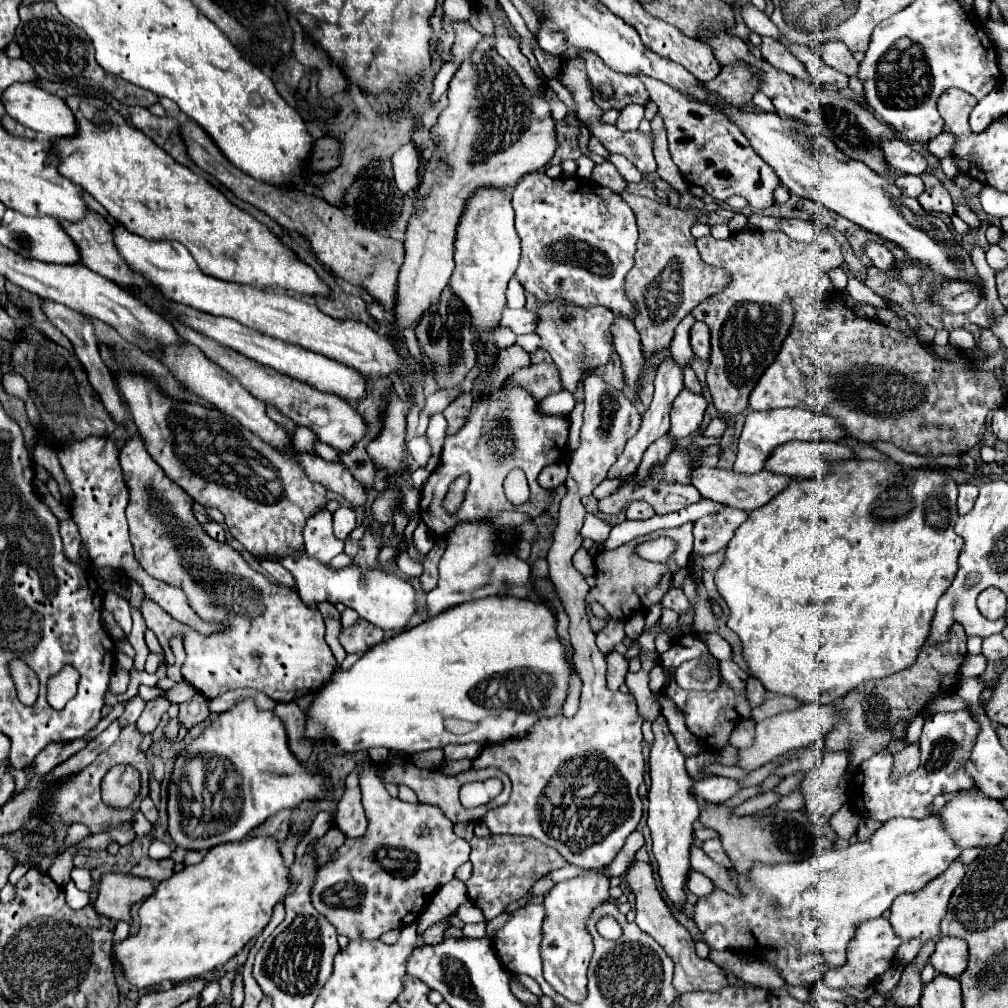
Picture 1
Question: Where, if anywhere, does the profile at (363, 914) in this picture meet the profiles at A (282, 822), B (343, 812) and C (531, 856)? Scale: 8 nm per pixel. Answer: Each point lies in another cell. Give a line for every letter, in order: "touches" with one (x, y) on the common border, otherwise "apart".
A: apart
B: touches (362, 806)
C: touches (470, 850)

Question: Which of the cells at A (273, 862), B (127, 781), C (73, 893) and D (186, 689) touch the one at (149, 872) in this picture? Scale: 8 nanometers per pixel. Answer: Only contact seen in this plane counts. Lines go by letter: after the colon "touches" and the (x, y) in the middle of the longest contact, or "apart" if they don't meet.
A: touches (166, 878)
B: apart
C: apart
D: apart

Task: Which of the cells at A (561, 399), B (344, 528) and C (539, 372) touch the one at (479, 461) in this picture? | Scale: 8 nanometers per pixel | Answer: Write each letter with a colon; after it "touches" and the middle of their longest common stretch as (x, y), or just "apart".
A: touches (550, 414)
B: apart
C: touches (526, 389)

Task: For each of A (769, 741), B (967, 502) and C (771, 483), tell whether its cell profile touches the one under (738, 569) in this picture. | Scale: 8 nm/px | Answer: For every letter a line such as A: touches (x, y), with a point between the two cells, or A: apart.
A: touches (817, 703)
B: touches (956, 500)
C: touches (771, 497)

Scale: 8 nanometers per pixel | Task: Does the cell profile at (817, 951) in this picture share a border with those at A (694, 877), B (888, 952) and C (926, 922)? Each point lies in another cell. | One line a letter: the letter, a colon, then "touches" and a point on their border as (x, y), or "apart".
A: touches (707, 894)
B: touches (848, 946)
C: touches (924, 884)

